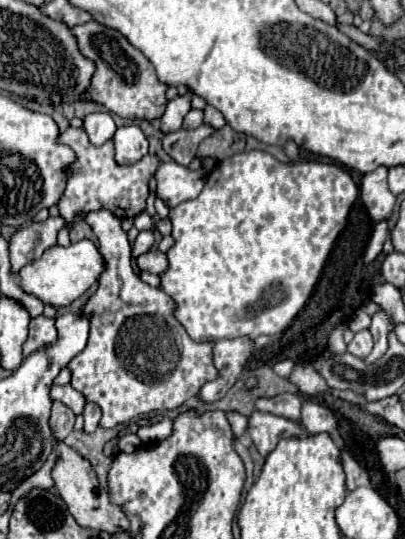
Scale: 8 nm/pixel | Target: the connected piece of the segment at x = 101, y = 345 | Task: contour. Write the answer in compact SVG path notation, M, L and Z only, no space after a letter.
M97 210L87 212L85 222L99 240L105 270L99 278L97 292L81 308L81 314L91 318L91 330L85 350L67 364L71 370L71 386L79 390L87 402L95 402L103 410L103 428L115 428L151 410L179 408L187 398L195 396L205 382L217 376L211 360L213 342L191 340L173 316L175 306L171 306L171 298L167 298L161 288L153 288L139 278L119 218L109 210Z

